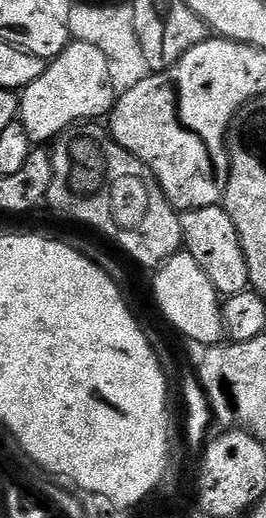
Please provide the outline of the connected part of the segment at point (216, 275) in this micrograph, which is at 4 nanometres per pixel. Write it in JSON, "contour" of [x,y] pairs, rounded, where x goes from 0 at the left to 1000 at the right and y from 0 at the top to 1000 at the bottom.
{"contour":[[[846,398],[688,407],[677,421],[695,490],[737,496],[737,512],[782,527],[782,542],[797,542],[823,571],[861,573],[929,560],[940,554],[932,504],[902,473],[902,450],[887,450],[887,434],[872,434],[872,419],[857,419]]]}

